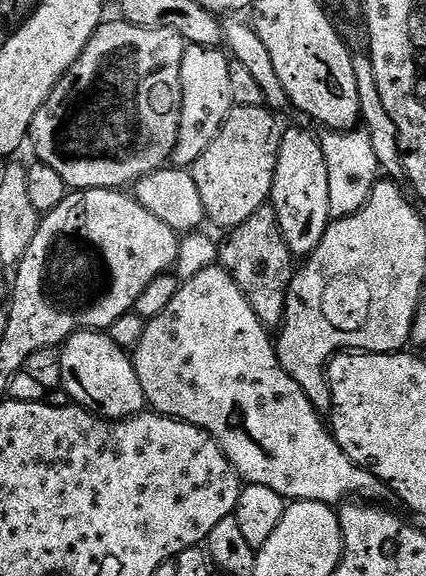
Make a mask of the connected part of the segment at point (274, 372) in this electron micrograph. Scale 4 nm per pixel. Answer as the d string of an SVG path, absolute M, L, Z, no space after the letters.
M221 266L202 268L192 279L181 281L178 293L168 303L168 306L165 306L164 310L160 311L160 314L156 314L155 317L148 320L143 330L143 336L132 349L132 359L136 370L136 378L139 379L140 390L146 395L147 405L157 412L159 416L170 416L174 420L183 420L186 424L202 428L222 447L228 462L246 484L268 486L268 490L276 490L276 494L280 494L290 502L311 500L312 502L320 502L331 506L341 505L347 497L357 497L359 501L370 502L375 499L373 496L378 496L381 492L384 492L382 481L376 479L368 469L352 463L348 458L348 454L344 454L344 450L334 441L333 431L327 425L326 428L322 425L322 420L318 417L321 416L319 409L314 407L314 404L304 394L304 390L280 366L278 349L271 333L262 325L260 318L256 318L248 298L244 298L240 286L236 286L236 282L227 274L225 268Z

